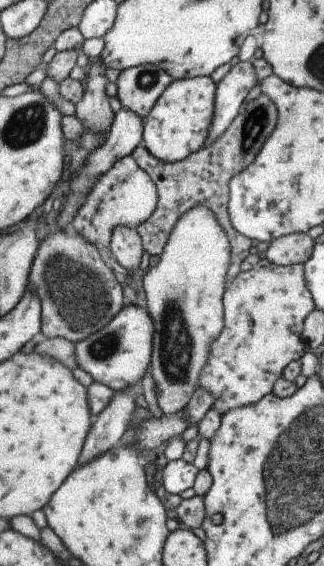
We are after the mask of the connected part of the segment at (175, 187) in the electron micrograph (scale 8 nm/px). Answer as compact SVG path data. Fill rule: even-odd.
M261 93L255 100L242 104L239 114L229 124L224 135L219 136L212 144L203 146L198 152L192 153L188 158L175 163L163 163L147 153L143 144L139 144L131 156L153 182L156 189L156 208L142 224L136 227L140 237L143 251L150 255L159 255L162 252L168 235L175 222L186 211L196 205L206 203L228 237L230 245L230 264L225 276L229 284L240 272L242 261L248 256L251 242L238 234L232 227L226 212L228 204L228 183L230 179L245 169L261 149L263 142L273 131L277 119L277 112L273 102L267 95Z

